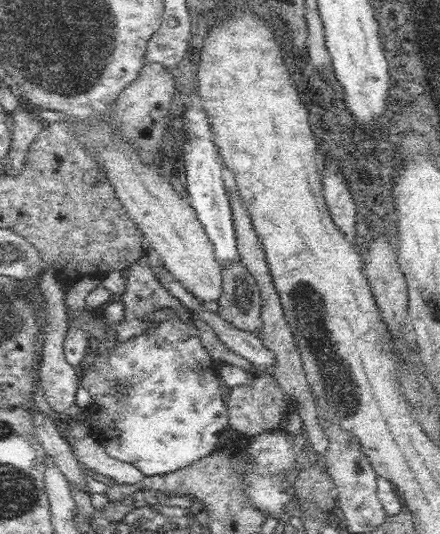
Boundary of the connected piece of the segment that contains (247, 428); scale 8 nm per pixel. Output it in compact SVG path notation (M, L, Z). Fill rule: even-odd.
M257 374L250 384L232 388L228 405L228 426L233 430L252 437L268 430L275 430L279 423L293 409L292 400L281 391L276 379L271 374Z

